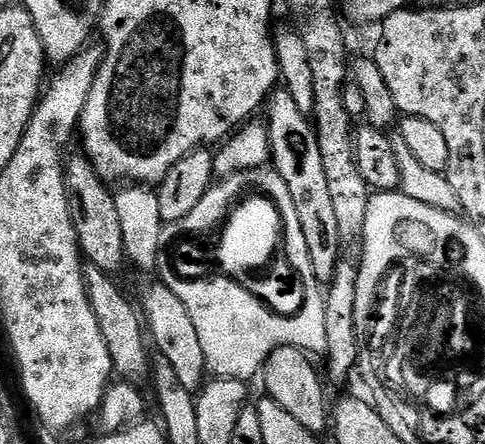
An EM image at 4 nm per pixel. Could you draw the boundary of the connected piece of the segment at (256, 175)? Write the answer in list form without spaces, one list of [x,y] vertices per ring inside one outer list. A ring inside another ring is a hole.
[[[253,170],[248,172],[248,180],[268,190],[279,204],[279,213],[285,223],[286,236],[290,242],[290,252],[298,257],[296,273],[308,287],[308,297],[303,299],[302,308],[294,314],[280,314],[273,303],[267,303],[265,293],[246,284],[236,284],[234,276],[216,274],[216,284],[184,284],[184,280],[172,280],[172,260],[168,256],[158,258],[156,272],[159,279],[182,298],[182,306],[190,310],[198,338],[202,341],[202,352],[206,354],[206,366],[213,377],[234,378],[245,382],[251,376],[259,377],[275,348],[293,344],[312,356],[323,355],[328,349],[322,285],[312,272],[306,250],[306,234],[302,234],[302,222],[298,222],[298,210],[294,210],[294,198],[286,187],[286,182],[274,170]]]

